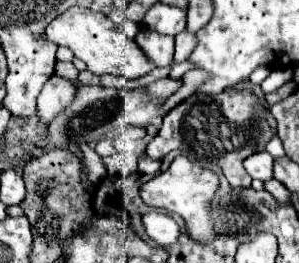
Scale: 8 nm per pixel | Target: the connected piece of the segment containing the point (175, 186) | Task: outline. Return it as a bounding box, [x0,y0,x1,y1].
[139,156,219,242]

